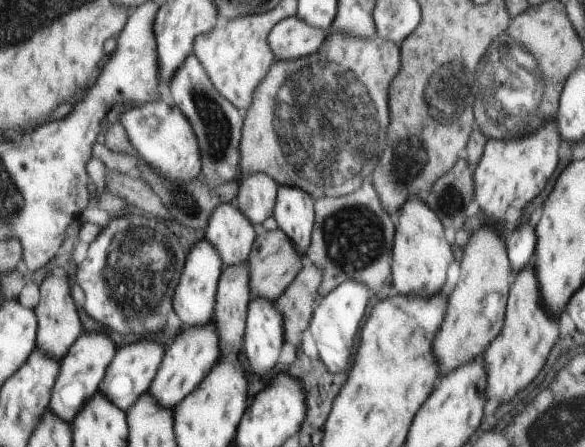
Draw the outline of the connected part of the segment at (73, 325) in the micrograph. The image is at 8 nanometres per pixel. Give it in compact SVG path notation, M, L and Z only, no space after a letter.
M61 269L47 274L47 277L40 285L40 301L36 306L36 315L39 316L39 345L37 346L40 351L46 351L48 355L52 355L52 359L64 359L71 347L79 341L79 337L85 333L84 325L80 321L80 313L74 305L74 299L70 293L74 287L70 288L69 278L67 274L62 273Z

